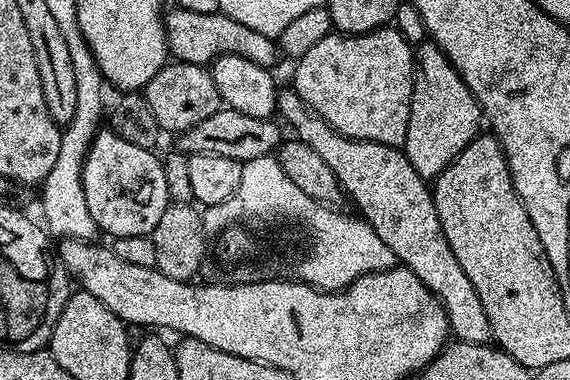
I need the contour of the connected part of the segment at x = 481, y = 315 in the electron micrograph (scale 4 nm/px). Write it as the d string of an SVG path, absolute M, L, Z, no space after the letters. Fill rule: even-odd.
M292 89L279 90L277 114L286 118L285 126L294 130L291 132L299 141L308 145L308 149L315 151L334 170L345 198L358 206L357 214L366 220L376 237L392 249L395 260L416 273L416 277L420 277L426 288L442 302L450 335L459 343L490 343L490 322L480 302L480 293L476 293L472 281L468 281L468 273L460 269L460 261L456 261L456 253L452 253L452 245L448 245L448 237L444 237L431 188L427 180L412 169L405 150L344 137L307 107Z

